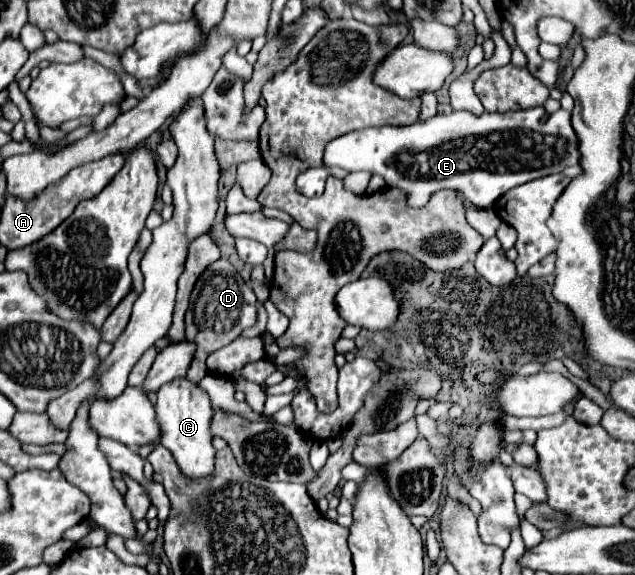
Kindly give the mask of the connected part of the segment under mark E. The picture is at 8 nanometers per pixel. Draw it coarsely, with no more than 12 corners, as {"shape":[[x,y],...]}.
{"shape":[[453,111],[333,139],[325,165],[479,207],[579,163],[571,113]]}

